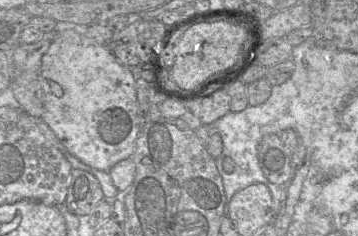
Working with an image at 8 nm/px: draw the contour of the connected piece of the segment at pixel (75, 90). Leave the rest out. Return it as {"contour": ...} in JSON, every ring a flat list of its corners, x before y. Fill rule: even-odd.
{"contour":[[66,29,58,34,43,55,40,76,43,89,41,119,72,155,102,171,109,171,118,162,131,158,140,131,136,81,131,68,122,64,111,49,87,38,84,29]]}

